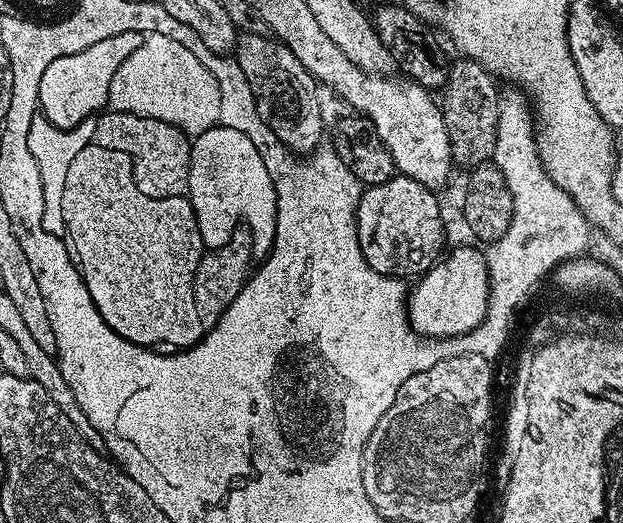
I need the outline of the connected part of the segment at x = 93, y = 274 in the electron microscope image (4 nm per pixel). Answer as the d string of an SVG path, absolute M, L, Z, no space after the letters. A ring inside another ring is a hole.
M111 36L112 40L108 40L105 38L104 44L96 44L96 48L88 48L88 52L84 52L84 56L68 56L68 60L56 60L56 64L52 64L52 68L48 68L48 76L44 76L44 108L48 108L48 112L32 112L31 114L26 114L27 118L34 118L34 124L28 124L28 128L30 128L30 148L32 148L32 156L34 156L34 164L36 164L36 175L39 176L39 182L42 187L42 192L44 196L46 197L47 203L52 206L58 206L58 215L64 219L64 225L66 226L66 230L70 230L70 242L74 246L74 260L80 260L82 267L84 267L85 276L88 279L89 288L92 289L92 295L95 296L96 303L99 305L99 310L101 312L104 312L105 319L109 321L109 323L112 323L113 326L116 326L117 331L121 332L121 335L125 335L126 338L134 339L139 343L153 343L155 345L162 345L165 344L167 346L180 346L182 349L185 348L191 348L193 345L195 345L202 337L205 335L205 333L212 329L214 325L217 323L217 321L220 320L222 313L225 311L226 308L228 308L230 302L234 300L234 298L237 297L237 294L239 294L242 285L245 283L246 280L246 272L244 276L244 270L243 268L236 264L233 266L232 269L228 272L228 280L223 280L223 278L217 278L215 282L212 284L212 288L196 288L196 284L194 283L194 278L198 278L202 275L202 268L200 268L200 263L204 260L204 254L206 254L206 247L204 243L202 242L202 234L198 230L198 222L196 220L160 220L159 218L152 217L151 214L148 212L148 200L146 198L147 193L154 193L156 196L168 196L168 184L182 184L182 182L187 181L188 178L188 165L186 162L189 157L191 156L191 145L189 143L186 143L186 137L183 132L178 131L174 126L167 124L166 122L162 122L158 118L138 118L135 116L134 118L126 118L123 120L123 124L128 127L128 136L123 136L121 132L118 130L113 130L109 136L97 136L98 144L100 146L106 146L110 147L116 151L120 151L123 154L127 154L132 158L132 161L136 162L136 165L134 165L134 176L137 181L140 183L141 189L136 190L134 192L134 196L124 196L124 203L120 200L120 196L116 196L116 192L92 192L92 196L88 196L88 192L79 192L78 194L74 194L74 198L68 199L67 202L64 202L64 192L68 192L68 176L72 176L72 168L80 168L80 160L84 160L84 152L88 152L88 148L92 148L92 146L86 146L86 142L88 142L88 136L90 136L90 132L92 132L92 122L82 122L80 120L80 116L84 116L84 112L92 111L92 108L96 108L96 104L100 104L100 100L104 99L105 95L105 88L108 86L108 80L109 77L112 76L112 68L116 68L116 64L120 64L120 60L124 59L124 56L128 56L128 52L132 52L132 48L136 48L136 44L140 44L140 36ZM124 204L124 212L128 212L128 217L125 218L125 220L120 220L120 216L116 216L116 208L118 206L122 206Z

